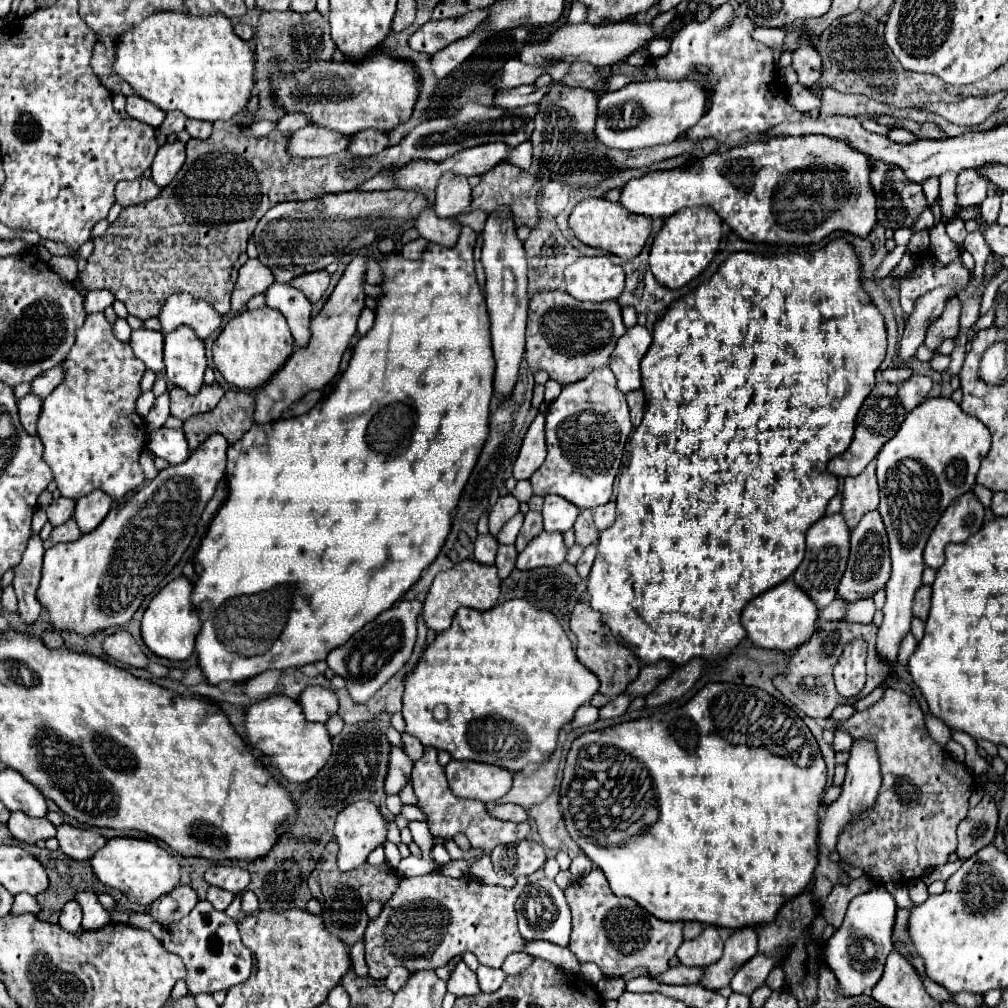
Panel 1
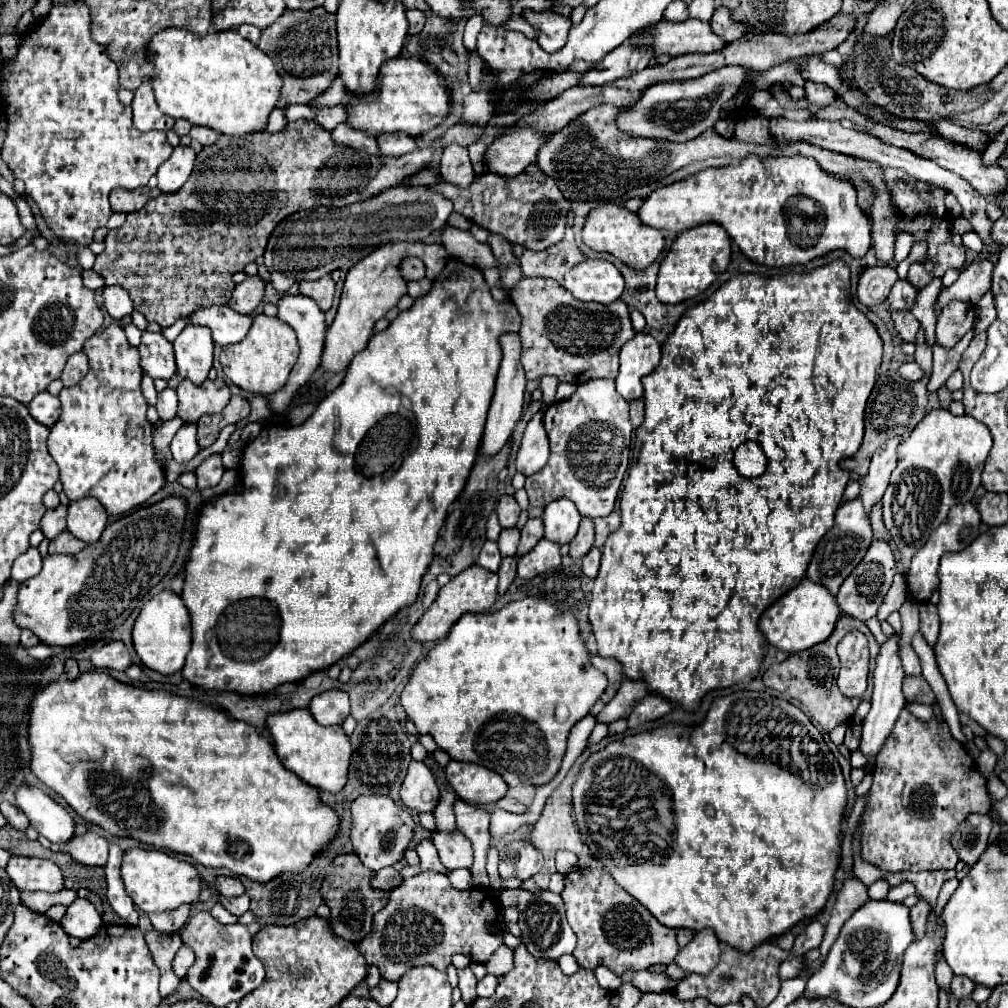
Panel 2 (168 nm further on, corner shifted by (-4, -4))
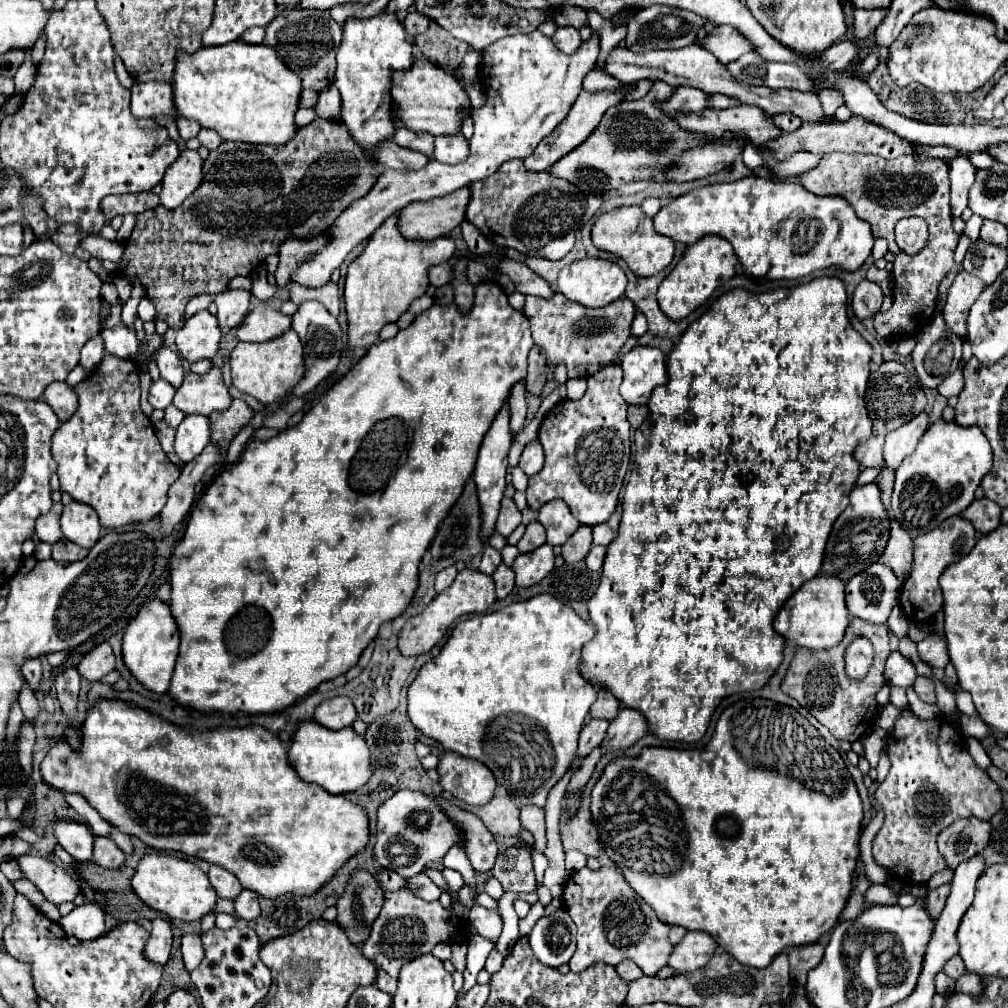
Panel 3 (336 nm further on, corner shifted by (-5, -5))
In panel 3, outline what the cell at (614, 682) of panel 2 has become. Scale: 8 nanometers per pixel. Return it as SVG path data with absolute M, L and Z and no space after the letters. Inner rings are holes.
M598 689L598 699L594 701L594 705L590 707L590 717L592 719L606 719L612 721L618 715L618 707L620 703L604 689Z

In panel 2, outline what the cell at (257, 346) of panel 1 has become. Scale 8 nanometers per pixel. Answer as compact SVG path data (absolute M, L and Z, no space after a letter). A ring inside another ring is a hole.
M257 314L253 316L253 328L249 328L249 336L245 336L245 340L237 344L225 346L219 354L219 362L223 374L241 390L261 396L271 396L277 390L281 390L281 386L287 384L289 372L297 362L297 354L299 354L299 346L293 328L281 322L279 318Z

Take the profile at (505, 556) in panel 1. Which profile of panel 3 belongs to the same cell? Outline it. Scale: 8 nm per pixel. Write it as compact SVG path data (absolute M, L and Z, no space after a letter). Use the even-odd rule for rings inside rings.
M504 563L494 571L492 579L496 583L496 599L504 599L514 589L514 571Z

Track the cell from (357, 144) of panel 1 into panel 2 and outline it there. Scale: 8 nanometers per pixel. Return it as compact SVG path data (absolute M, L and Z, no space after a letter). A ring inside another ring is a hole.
M391 132L391 134L379 134L377 136L379 152L381 156L403 156L417 148L413 136L403 132Z

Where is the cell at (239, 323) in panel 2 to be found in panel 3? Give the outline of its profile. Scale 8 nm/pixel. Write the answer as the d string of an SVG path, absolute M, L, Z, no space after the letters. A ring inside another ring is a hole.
M260 303L246 315L244 325L236 329L236 335L240 341L262 343L280 337L280 333L286 333L286 329L292 329L290 317L280 313L280 309Z

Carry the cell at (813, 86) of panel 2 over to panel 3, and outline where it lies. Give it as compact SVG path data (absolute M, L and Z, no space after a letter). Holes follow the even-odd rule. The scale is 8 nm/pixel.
M824 89L820 95L820 101L822 101L822 105L824 105L824 111L828 113L828 115L834 115L836 113L836 109L844 103L842 101L842 93L838 93L838 89Z

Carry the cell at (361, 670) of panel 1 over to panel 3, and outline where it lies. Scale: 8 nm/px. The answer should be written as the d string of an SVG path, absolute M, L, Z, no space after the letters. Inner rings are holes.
M452 565L452 567L444 569L444 571L440 571L440 573L438 573L438 577L436 577L436 593L446 591L446 589L452 585L452 581L456 579L456 575L458 575L456 565Z

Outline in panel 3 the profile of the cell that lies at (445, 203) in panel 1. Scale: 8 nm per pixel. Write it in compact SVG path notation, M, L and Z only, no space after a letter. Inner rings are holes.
M462 133L436 137L436 149L434 149L436 161L456 165L456 163L466 161L466 157L468 157L468 141L464 139Z

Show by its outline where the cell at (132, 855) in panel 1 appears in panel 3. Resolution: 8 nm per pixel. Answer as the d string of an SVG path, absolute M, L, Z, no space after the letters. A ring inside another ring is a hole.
M146 855L136 867L136 875L132 879L132 887L136 895L152 909L166 913L170 919L180 921L198 921L208 913L214 913L216 891L208 881L208 875L192 861L170 857L170 855Z

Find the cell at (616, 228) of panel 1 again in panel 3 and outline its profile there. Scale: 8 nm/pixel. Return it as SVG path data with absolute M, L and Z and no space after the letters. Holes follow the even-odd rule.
M620 207L600 215L592 227L592 241L598 249L624 259L638 277L652 277L654 273L660 273L672 263L674 257L674 241L662 237L654 229L652 219L646 217L640 207Z

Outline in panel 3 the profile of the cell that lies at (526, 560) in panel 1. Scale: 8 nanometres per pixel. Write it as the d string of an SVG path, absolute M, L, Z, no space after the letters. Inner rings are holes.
M542 545L532 553L520 553L512 565L516 573L516 585L530 587L540 583L554 569L554 553L552 545Z

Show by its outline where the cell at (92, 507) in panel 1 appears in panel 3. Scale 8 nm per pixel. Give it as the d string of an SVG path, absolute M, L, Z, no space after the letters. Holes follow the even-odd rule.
M76 501L64 507L60 515L60 527L68 541L84 549L90 549L100 539L100 531L102 531L94 509L90 505L76 503Z

